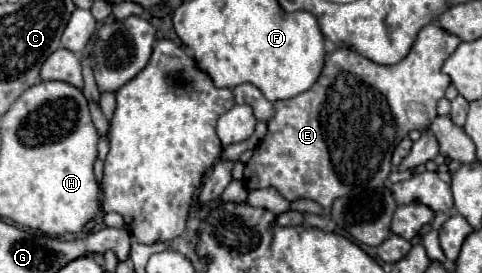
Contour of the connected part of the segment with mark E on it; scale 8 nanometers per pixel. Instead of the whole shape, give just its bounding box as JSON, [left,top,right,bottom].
[244,24,460,208]

